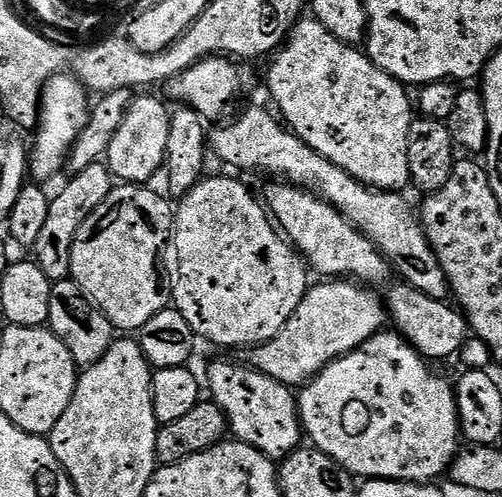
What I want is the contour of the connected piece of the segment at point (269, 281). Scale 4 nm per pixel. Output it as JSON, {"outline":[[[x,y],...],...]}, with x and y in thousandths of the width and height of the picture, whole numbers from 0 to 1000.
{"outline":[[[422,354],[402,360],[351,419],[343,499],[355,505],[355,547],[351,539],[343,612],[400,682],[404,676],[458,700],[480,692],[512,696],[558,672],[590,616],[610,598],[614,533],[550,457],[532,412],[516,396],[514,404],[474,362]]]}

